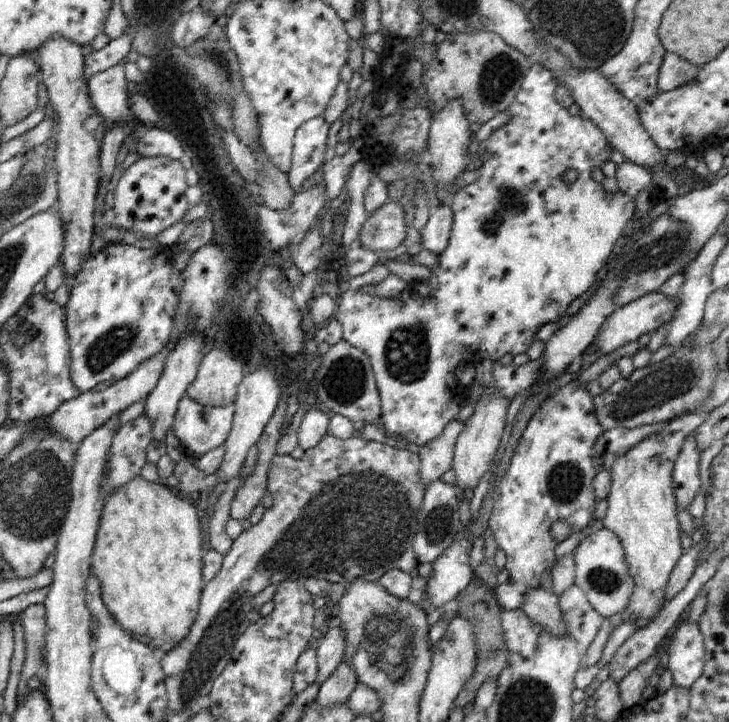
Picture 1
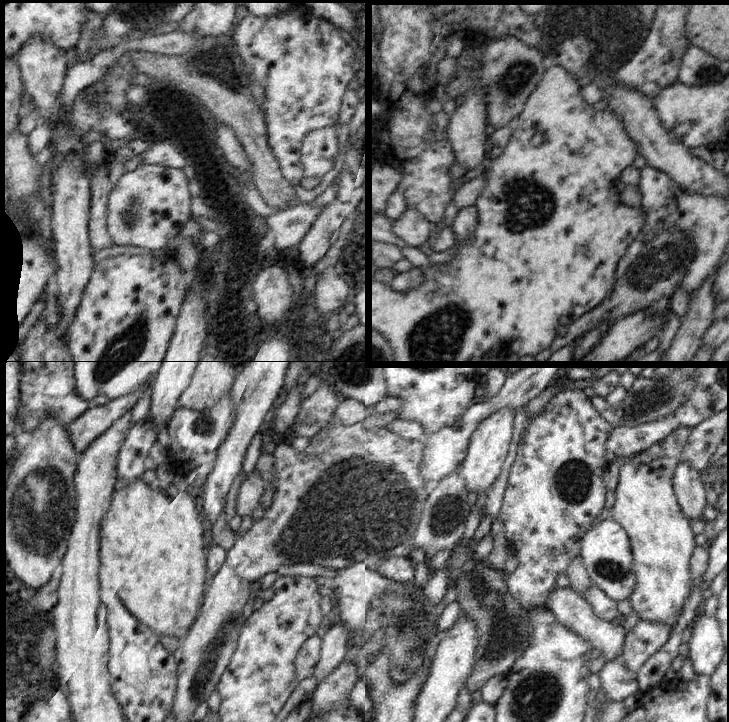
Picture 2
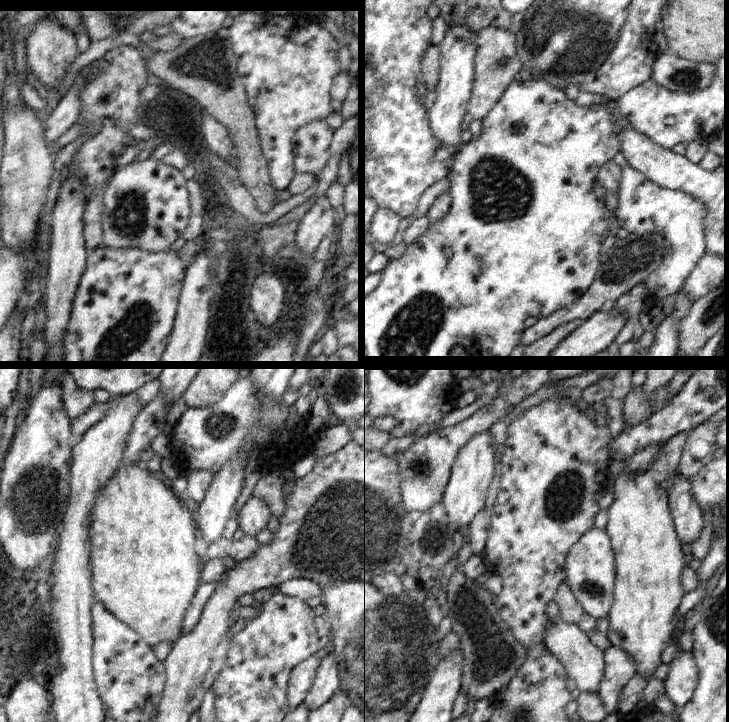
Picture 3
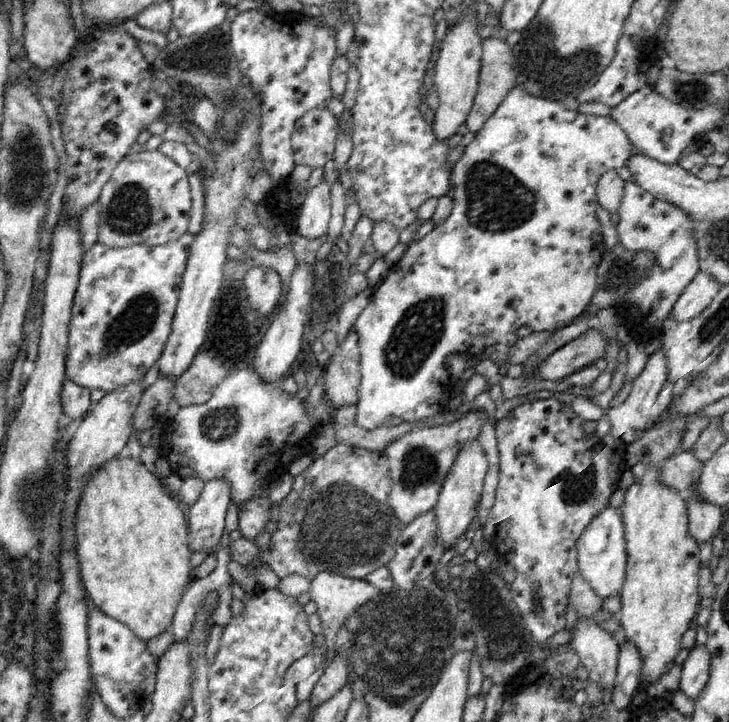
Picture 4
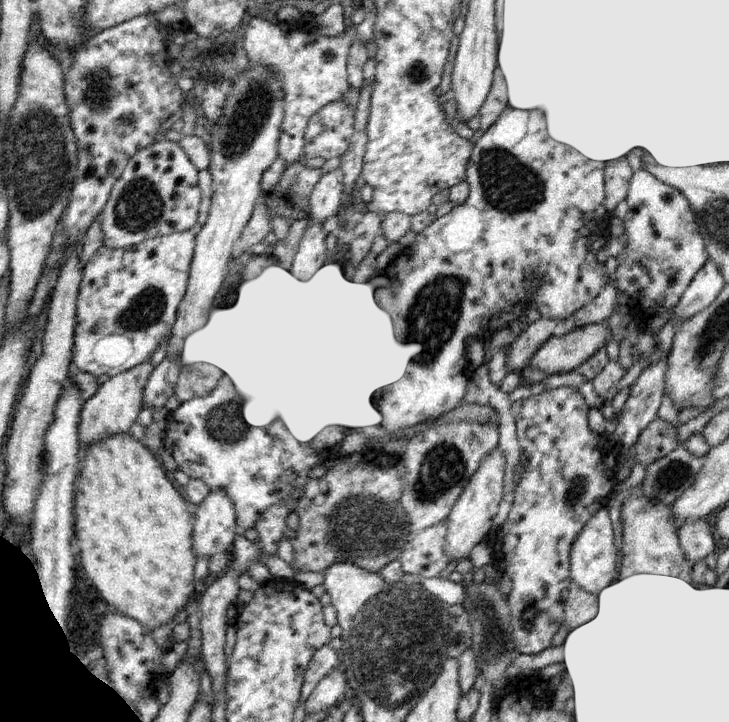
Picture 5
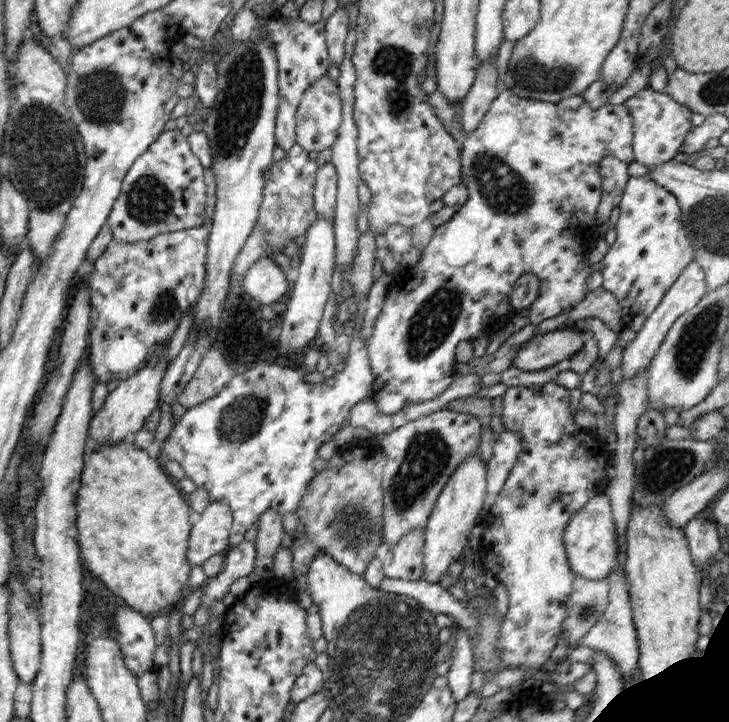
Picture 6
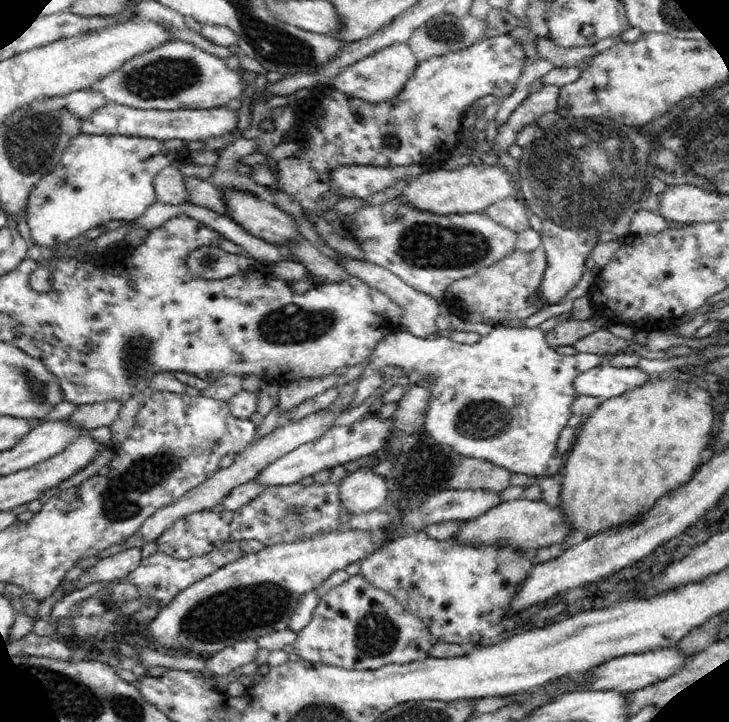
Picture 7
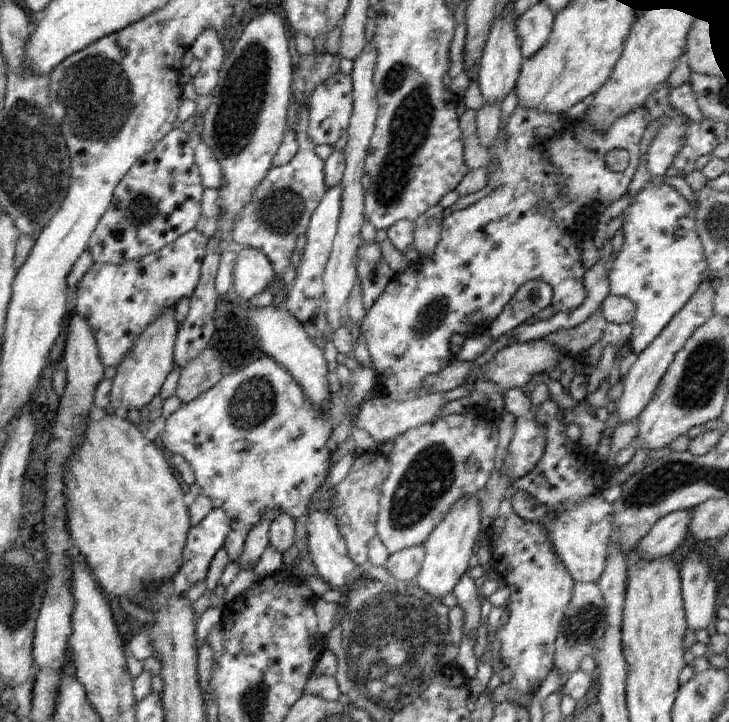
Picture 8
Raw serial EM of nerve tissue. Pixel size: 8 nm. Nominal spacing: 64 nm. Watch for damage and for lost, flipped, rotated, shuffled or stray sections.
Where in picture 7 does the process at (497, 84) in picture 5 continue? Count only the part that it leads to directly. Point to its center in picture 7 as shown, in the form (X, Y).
(89, 416)

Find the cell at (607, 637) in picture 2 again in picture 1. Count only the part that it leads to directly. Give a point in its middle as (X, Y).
(543, 607)

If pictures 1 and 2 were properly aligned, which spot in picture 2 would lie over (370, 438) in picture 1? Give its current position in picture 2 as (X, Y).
(374, 427)

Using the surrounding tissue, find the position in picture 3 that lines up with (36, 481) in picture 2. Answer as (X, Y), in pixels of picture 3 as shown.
(30, 472)

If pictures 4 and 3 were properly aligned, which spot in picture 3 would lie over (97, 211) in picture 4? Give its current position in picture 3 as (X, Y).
(98, 215)

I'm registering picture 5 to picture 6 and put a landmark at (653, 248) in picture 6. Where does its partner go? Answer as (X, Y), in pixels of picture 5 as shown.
(665, 249)

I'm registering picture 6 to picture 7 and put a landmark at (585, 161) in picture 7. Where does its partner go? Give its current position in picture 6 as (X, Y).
(389, 673)

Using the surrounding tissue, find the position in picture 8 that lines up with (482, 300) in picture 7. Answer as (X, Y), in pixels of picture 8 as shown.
(357, 479)

